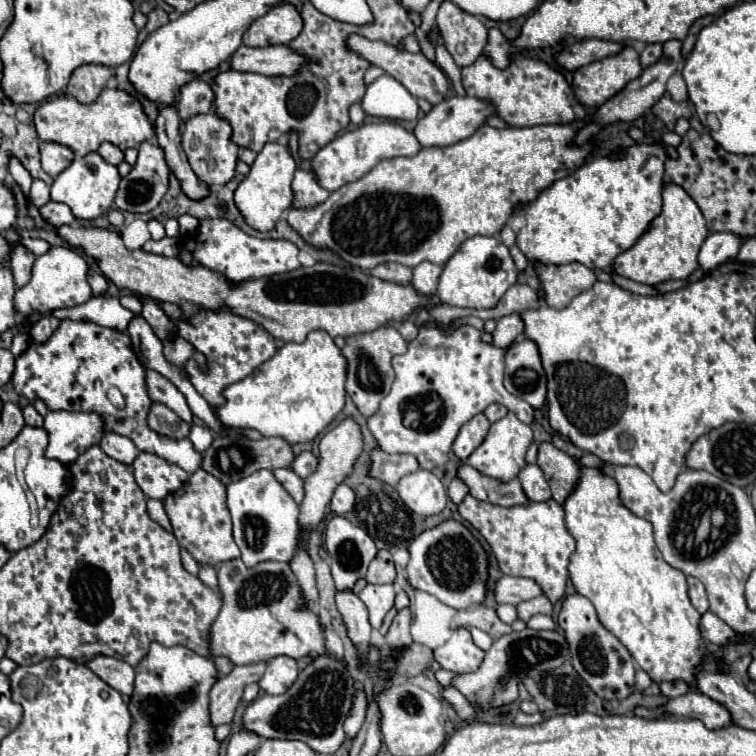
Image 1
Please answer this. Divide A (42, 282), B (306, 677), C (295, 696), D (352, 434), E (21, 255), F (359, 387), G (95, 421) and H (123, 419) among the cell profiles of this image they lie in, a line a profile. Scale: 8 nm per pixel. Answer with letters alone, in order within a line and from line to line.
A
B C
D
E
F
G
H

